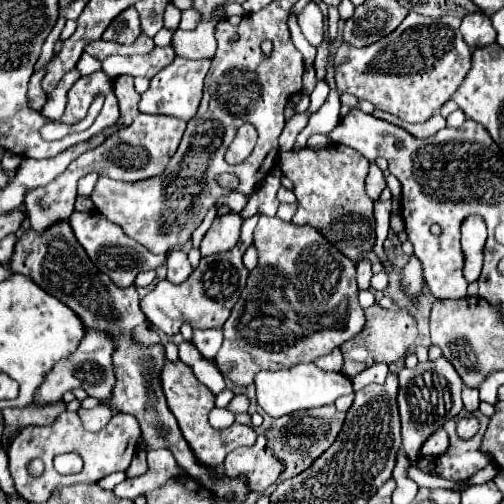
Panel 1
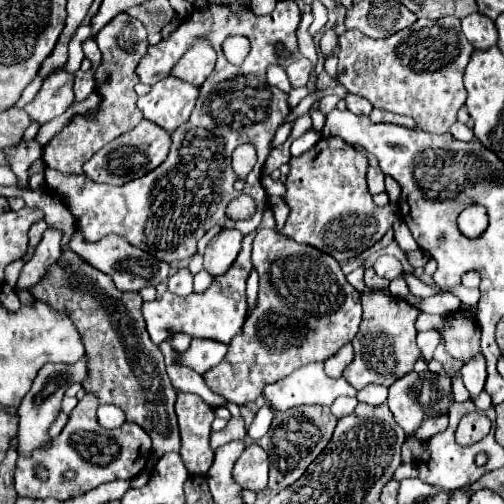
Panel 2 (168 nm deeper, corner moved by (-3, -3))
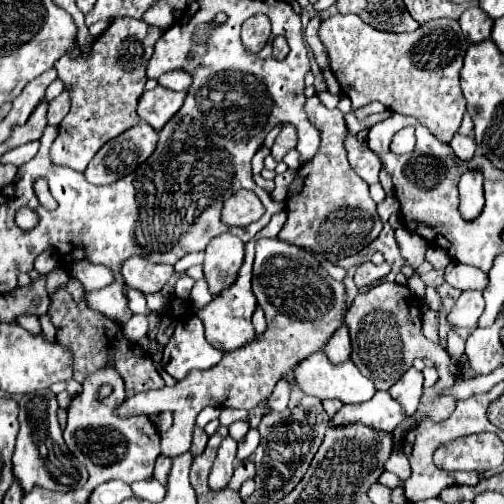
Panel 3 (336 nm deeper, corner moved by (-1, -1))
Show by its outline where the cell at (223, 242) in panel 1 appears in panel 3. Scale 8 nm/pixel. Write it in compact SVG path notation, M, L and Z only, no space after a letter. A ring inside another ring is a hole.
M219 235L207 245L203 271L211 295L219 295L235 283L243 265L243 257L245 245L235 235Z

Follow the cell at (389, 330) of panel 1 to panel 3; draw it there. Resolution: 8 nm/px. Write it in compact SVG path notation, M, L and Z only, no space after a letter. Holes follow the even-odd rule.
M385 281L365 293L359 293L349 311L345 313L345 325L349 327L353 341L351 361L355 361L359 371L365 377L369 377L377 389L389 389L391 385L395 385L395 381L399 381L399 377L411 367L415 359L427 359L437 369L440 378L435 386L424 389L419 407L412 419L406 420L403 425L399 425L399 429L394 429L392 432L395 444L402 442L402 433L405 435L423 419L427 417L445 419L451 413L451 409L455 407L455 399L451 395L443 395L443 391L455 383L453 373L449 371L451 363L445 349L431 343L423 335L417 295L409 287Z

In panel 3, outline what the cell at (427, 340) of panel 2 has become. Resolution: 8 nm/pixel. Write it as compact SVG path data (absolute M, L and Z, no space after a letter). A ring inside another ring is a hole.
M463 291L455 307L449 313L449 323L453 327L477 327L477 319L485 309L481 291Z

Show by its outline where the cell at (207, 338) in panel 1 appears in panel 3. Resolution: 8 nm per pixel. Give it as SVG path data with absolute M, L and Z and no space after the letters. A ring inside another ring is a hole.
M197 315L183 317L163 351L165 371L181 381L193 369L211 369L223 357L223 351L211 347L205 339L203 321Z

